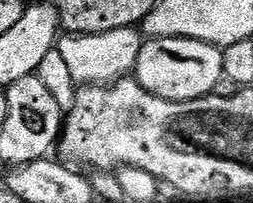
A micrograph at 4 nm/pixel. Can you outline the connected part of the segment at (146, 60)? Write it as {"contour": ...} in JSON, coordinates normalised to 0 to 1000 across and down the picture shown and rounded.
{"contour":[[[581,187],[526,340],[534,399],[573,453],[688,502],[818,478],[877,369],[877,241],[759,187]]]}

